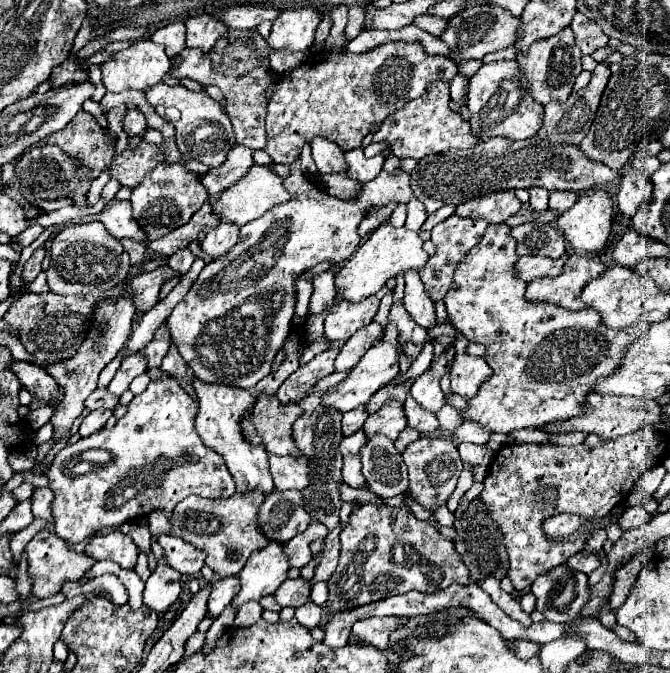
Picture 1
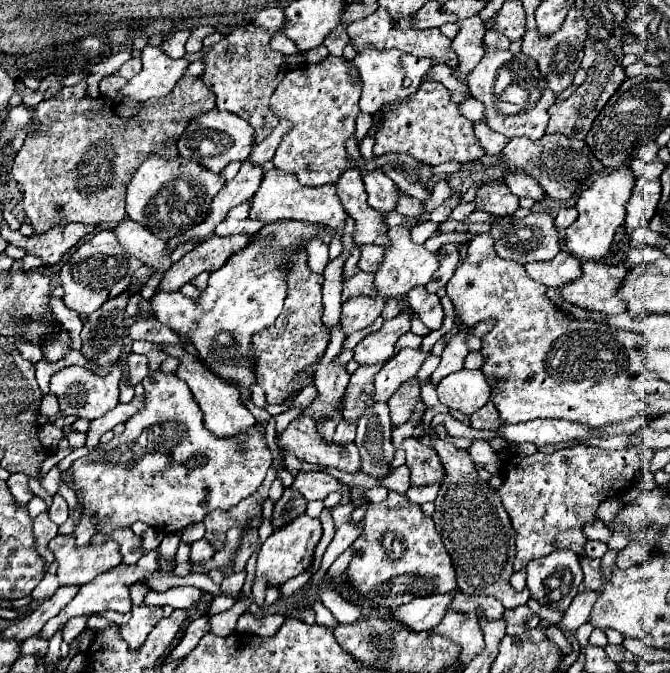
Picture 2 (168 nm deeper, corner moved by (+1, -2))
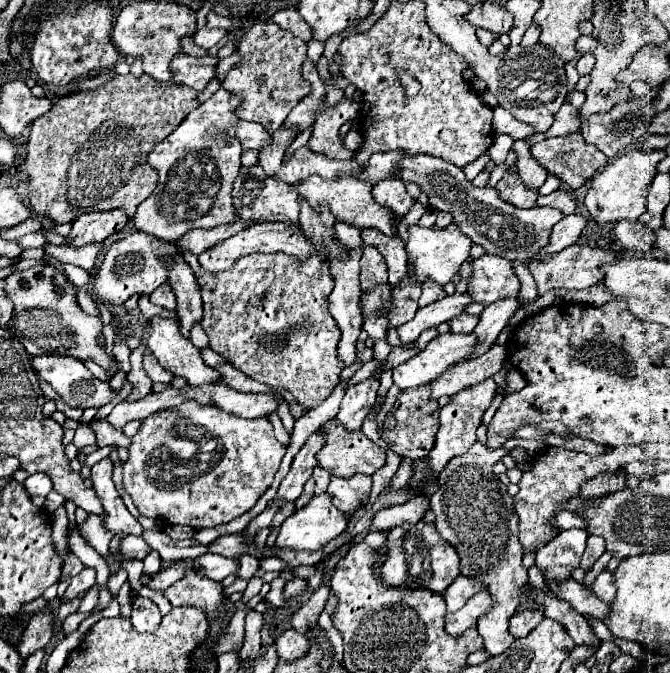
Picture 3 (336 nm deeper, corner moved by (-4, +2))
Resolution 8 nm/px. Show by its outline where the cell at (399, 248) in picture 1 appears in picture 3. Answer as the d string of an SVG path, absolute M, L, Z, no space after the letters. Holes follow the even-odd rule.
M418 224L408 226L408 258L412 262L412 272L408 272L402 280L400 286L408 286L412 284L412 280L416 278L416 282L424 282L424 280L434 280L438 284L446 284L452 280L452 276L458 272L460 264L466 262L470 258L470 246L472 240L468 240L468 236L460 234L460 232L434 232L432 228L422 228Z

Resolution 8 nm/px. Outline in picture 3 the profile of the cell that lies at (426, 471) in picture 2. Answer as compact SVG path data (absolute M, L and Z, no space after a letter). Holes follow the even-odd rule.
M428 384L426 386L416 386L416 388L410 388L410 390L402 390L396 398L396 426L388 432L382 434L382 438L394 446L394 450L402 456L402 458L424 458L428 456L428 452L432 450L434 446L434 436L436 436L436 430L440 426L438 422L438 402L430 398L430 392L428 392Z

